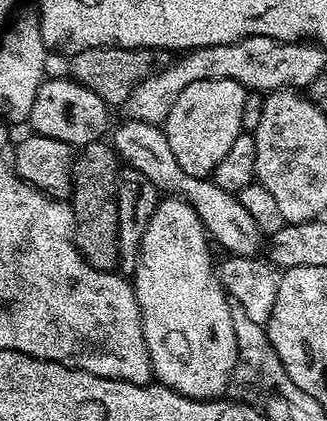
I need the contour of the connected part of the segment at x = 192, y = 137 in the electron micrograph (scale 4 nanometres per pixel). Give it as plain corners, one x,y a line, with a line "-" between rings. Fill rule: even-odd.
195,80
174,98
174,106
170,106
170,114
162,125
166,138
170,142
170,151
178,158
178,166
191,176
211,177
212,171
222,162
222,157
234,146
234,138
242,131
242,106
248,92
233,80

